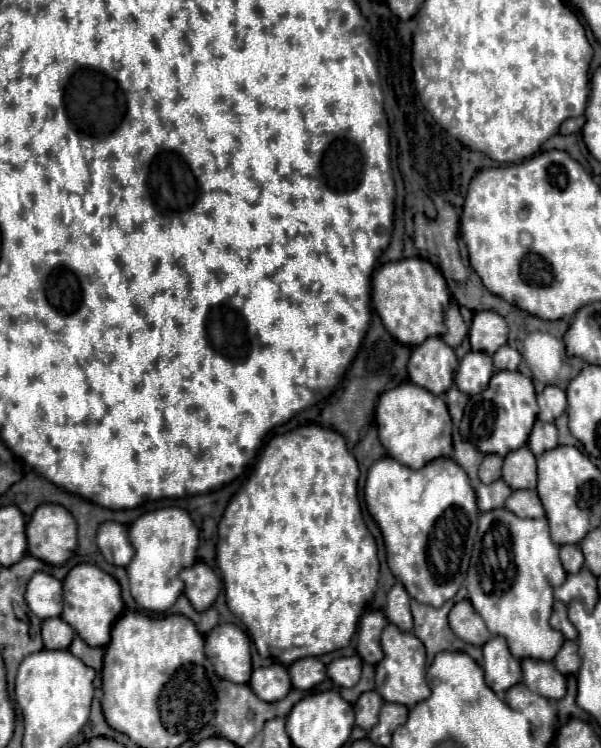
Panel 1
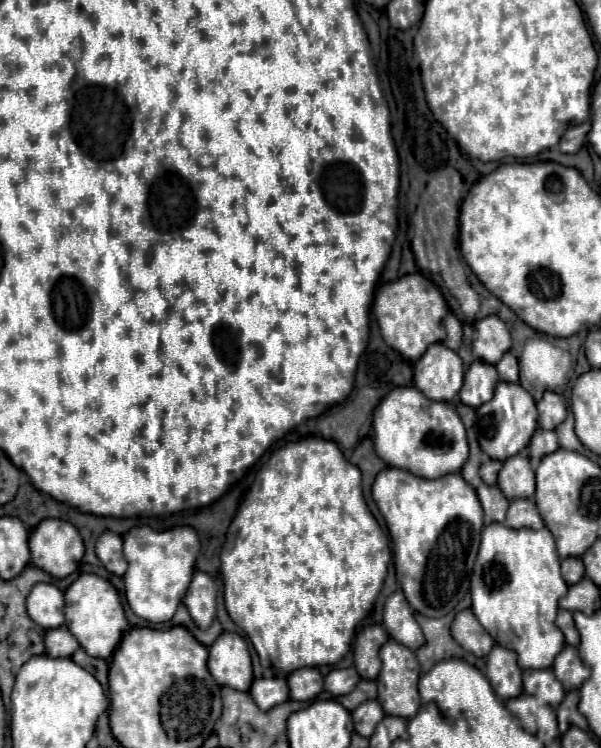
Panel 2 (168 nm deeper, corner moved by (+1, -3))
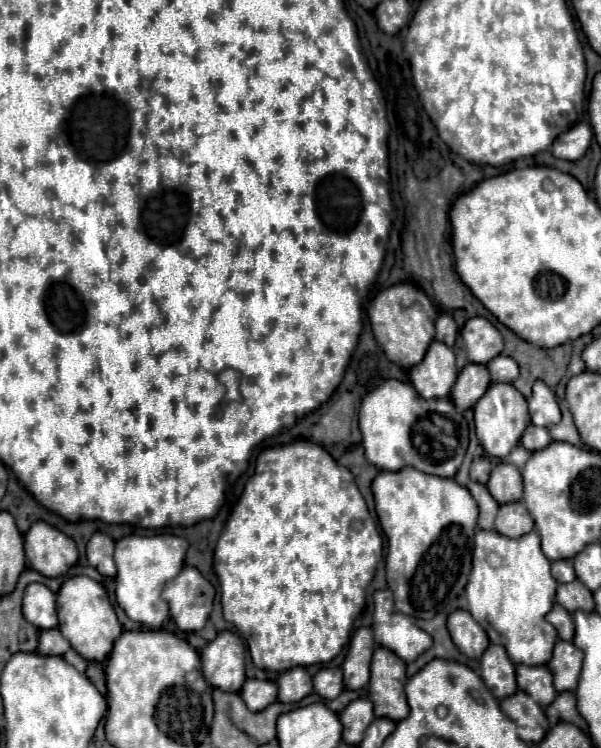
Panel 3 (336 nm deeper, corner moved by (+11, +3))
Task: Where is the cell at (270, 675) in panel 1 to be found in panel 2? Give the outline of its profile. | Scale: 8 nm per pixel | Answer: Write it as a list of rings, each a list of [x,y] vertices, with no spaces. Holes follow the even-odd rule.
[[[272,677],[272,679],[256,679],[250,687],[250,695],[254,703],[262,711],[270,711],[270,707],[276,707],[278,703],[288,701],[288,687],[284,677]]]

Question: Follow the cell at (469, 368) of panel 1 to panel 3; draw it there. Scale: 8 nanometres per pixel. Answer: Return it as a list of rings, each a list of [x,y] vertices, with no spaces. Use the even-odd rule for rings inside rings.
[[[468,363],[458,373],[458,379],[452,387],[450,399],[458,411],[472,409],[472,405],[476,405],[476,401],[484,395],[484,389],[488,389],[488,385],[490,385],[488,369],[484,365]]]

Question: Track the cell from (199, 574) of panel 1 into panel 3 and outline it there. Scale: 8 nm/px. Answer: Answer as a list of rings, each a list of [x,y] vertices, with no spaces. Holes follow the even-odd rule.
[[[184,567],[178,577],[168,581],[168,589],[164,589],[164,599],[170,605],[170,615],[182,631],[200,631],[212,611],[214,587],[200,575],[196,567]]]

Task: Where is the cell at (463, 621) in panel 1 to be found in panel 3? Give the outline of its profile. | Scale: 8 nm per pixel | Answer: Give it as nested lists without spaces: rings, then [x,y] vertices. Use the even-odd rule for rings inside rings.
[[[456,609],[448,615],[448,631],[454,645],[470,659],[482,657],[484,649],[490,645],[484,629],[480,629],[480,625],[464,609]]]

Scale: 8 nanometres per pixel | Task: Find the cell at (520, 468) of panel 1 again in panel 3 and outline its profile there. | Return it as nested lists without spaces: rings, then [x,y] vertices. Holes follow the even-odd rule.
[[[498,463],[488,479],[488,489],[496,501],[508,503],[508,501],[520,501],[522,499],[522,477],[520,469],[512,463]]]

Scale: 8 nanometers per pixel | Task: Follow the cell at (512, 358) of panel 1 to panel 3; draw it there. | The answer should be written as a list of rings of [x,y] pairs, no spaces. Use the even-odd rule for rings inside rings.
[[[496,355],[488,365],[492,383],[512,383],[518,377],[518,365],[508,355]]]

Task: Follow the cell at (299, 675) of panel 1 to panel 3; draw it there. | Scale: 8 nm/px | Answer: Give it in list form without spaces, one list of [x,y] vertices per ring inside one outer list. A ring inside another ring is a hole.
[[[304,667],[288,669],[278,677],[278,699],[282,703],[296,703],[312,693],[312,677]]]

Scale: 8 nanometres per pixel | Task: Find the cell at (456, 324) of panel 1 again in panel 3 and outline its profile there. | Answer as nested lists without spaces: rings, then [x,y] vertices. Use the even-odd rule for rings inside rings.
[[[442,313],[442,315],[436,319],[436,341],[442,341],[442,343],[446,343],[448,347],[452,347],[454,341],[456,341],[456,335],[458,335],[458,325],[456,325],[456,321],[454,321],[450,315]]]

